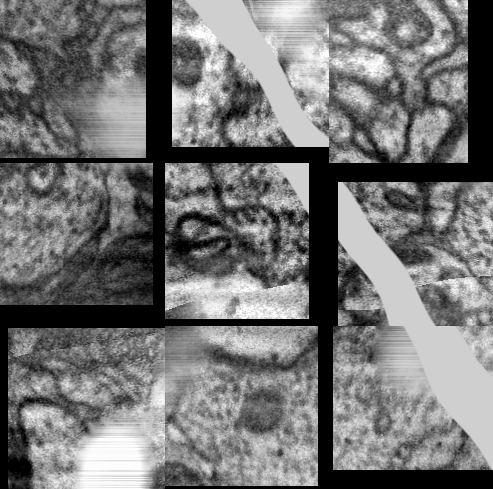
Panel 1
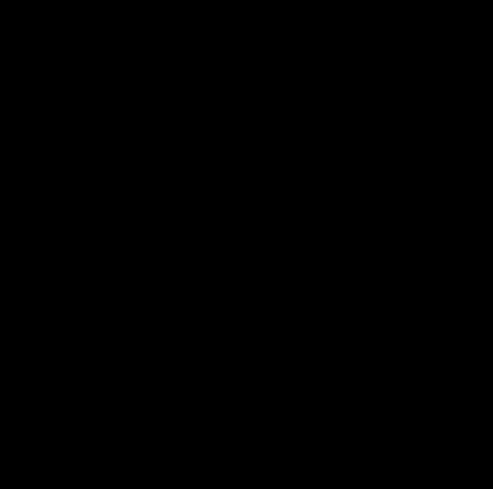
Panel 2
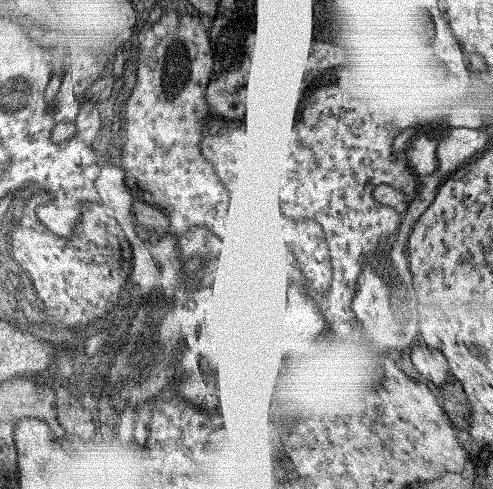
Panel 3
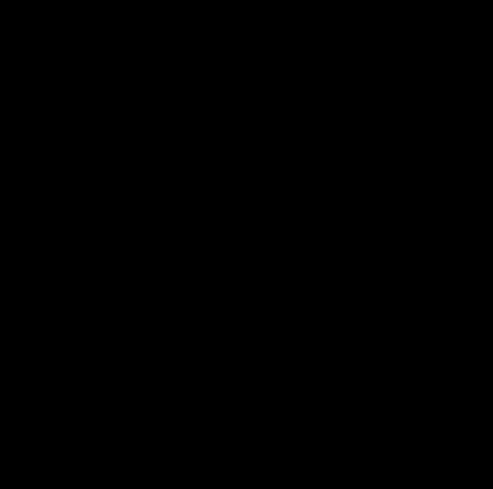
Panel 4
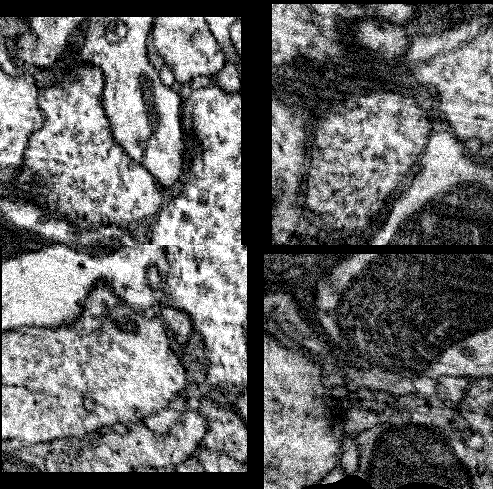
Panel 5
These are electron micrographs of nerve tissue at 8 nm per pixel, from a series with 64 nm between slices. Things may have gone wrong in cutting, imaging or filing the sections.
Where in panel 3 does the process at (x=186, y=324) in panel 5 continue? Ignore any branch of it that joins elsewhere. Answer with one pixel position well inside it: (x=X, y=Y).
(x=431, y=365)

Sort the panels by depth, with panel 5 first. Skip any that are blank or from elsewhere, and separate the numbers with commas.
5, 1, 3

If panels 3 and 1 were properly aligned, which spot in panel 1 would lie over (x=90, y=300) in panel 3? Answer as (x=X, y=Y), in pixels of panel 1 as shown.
(x=41, y=261)

